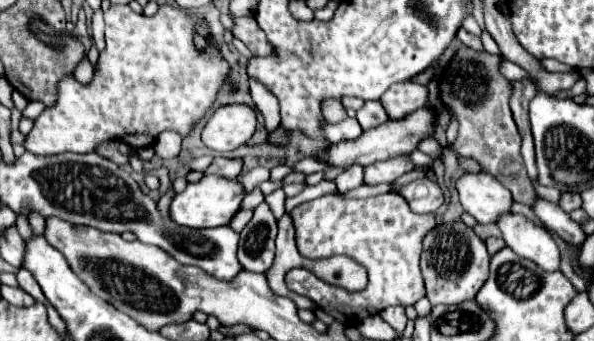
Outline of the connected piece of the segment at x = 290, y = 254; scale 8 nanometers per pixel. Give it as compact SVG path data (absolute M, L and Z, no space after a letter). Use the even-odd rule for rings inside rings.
M285 213L279 219L279 235L277 235L277 255L275 255L275 263L273 267L267 271L267 281L271 290L281 296L291 298L298 309L309 309L315 311L318 306L309 298L305 296L298 296L297 294L287 291L287 286L283 283L283 277L289 269L293 267L301 267L301 255L297 251L295 245L295 227L291 223L291 215Z

